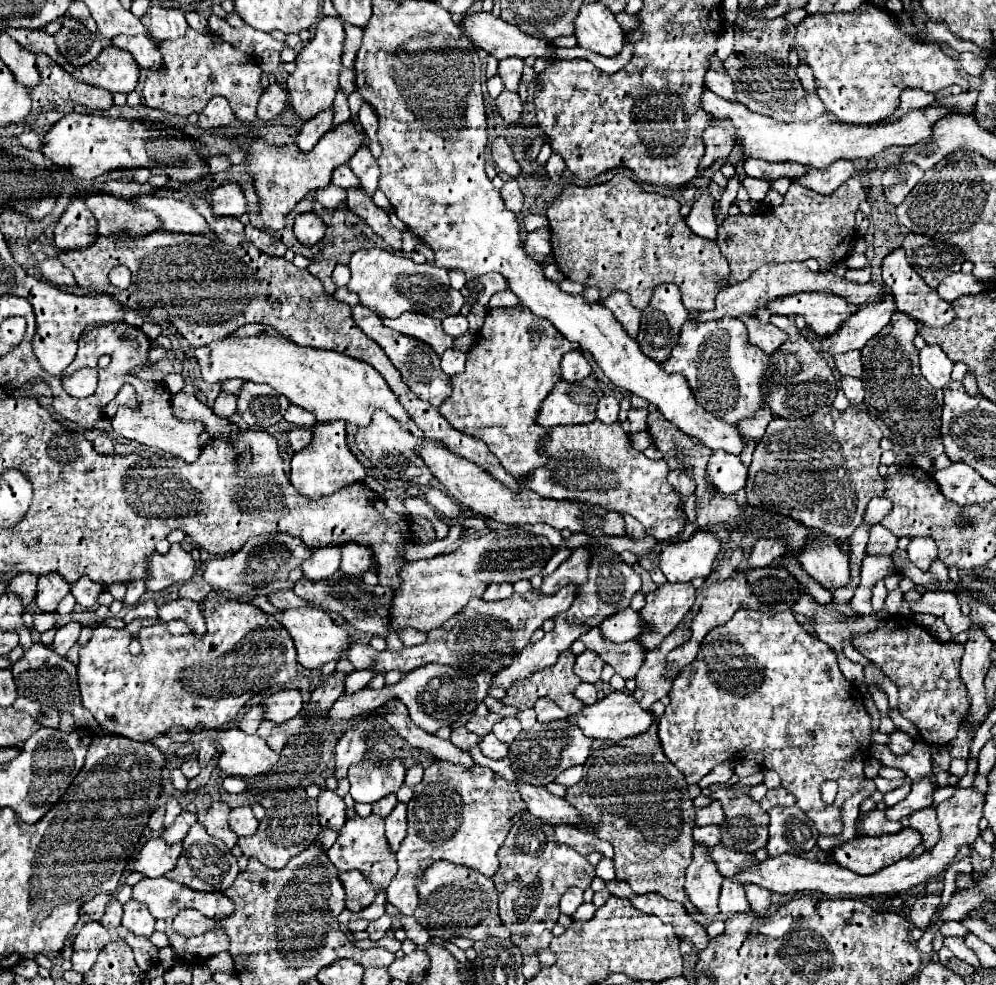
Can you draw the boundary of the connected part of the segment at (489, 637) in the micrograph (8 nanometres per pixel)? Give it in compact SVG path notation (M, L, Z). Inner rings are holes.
M567 585L553 597L547 597L535 589L519 595L513 593L509 599L487 603L483 599L471 599L459 615L447 619L447 623L431 629L427 641L415 647L403 647L401 651L375 651L371 645L353 643L349 647L349 661L355 669L369 669L373 673L389 673L393 669L409 673L427 663L445 663L451 667L471 667L471 671L501 671L511 661L511 655L519 653L531 639L533 631L543 625L543 621L553 619L557 613L567 611L575 599L577 585Z

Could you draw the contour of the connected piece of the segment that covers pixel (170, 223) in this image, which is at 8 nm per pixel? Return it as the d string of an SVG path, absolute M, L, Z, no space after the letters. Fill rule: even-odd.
M143 195L143 197L135 197L133 203L145 205L153 213L157 213L163 221L165 231L191 233L191 235L211 235L215 239L207 221L203 219L203 215L199 215L189 201L181 201L181 199L173 199L173 197Z

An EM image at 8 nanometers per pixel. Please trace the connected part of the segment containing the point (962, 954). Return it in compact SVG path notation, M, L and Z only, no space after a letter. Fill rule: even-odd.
M945 937L943 945L945 945L949 951L953 951L953 955L955 955L957 959L961 959L961 961L973 965L973 967L979 967L979 959L977 959L977 955L975 955L969 947L965 947L963 937Z

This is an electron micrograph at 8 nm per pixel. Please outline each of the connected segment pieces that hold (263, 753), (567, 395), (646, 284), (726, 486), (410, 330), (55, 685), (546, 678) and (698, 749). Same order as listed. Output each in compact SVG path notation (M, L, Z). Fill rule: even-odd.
M241 729L223 731L217 737L217 765L233 777L253 777L271 769L279 755L267 747L257 735L247 735Z
M589 375L583 381L565 383L559 381L555 389L543 401L539 411L541 427L557 427L557 425L587 425L597 419L595 407L599 401L601 389L597 385L597 377Z
M615 175L605 185L565 187L565 191L547 205L555 263L567 279L587 287L599 287L601 299L613 291L627 291L631 295L631 305L643 311L657 285L673 283L679 287L687 311L711 311L711 307L715 307L715 295L719 293L723 279L729 275L729 263L715 241L703 239L687 227L685 219L679 215L679 207L681 203L677 199L647 193L625 175Z
M713 451L709 463L707 463L707 483L723 493L733 495L739 489L745 487L747 479L747 467L741 463L737 455L725 453L725 451Z
M403 313L395 321L387 319L385 323L389 327L393 327L395 331L403 333L403 335L409 335L409 337L413 337L417 341L427 343L437 355L443 355L445 349L453 347L453 339L443 331L441 321L431 319L427 315L421 315L421 313Z
M35 643L29 651L23 653L23 657L13 665L13 679L17 683L19 697L27 697L31 701L39 701L41 705L55 707L59 713L71 713L77 721L87 719L91 713L83 707L79 697L79 685L77 685L77 667L67 661L65 657L59 657L51 647Z
M571 651L563 653L559 655L555 665L535 671L527 679L513 683L507 689L507 695L501 699L501 703L513 705L517 709L527 709L533 707L537 699L547 697L567 713L577 713L583 707L583 703L573 697L573 689L581 683L573 673L575 655ZM561 671L567 671L567 677Z
M739 609L733 619L717 629L713 629L707 639L703 639L701 647L699 647L699 655L697 659L685 667L681 671L681 675L675 679L675 683L671 685L669 691L671 703L667 705L663 717L659 719L659 739L661 739L661 747L667 755L667 759L685 775L689 785L697 785L715 765L723 763L723 761L741 761L741 759L753 759L757 761L763 769L775 771L781 777L781 785L797 799L797 807L815 823L815 827L819 829L821 835L839 835L839 831L843 829L841 825L841 805L845 799L849 799L861 785L861 781L865 779L863 775L863 767L865 761L869 759L869 747L871 747L871 717L863 705L863 697L859 693L859 689L847 681L843 677L843 673L839 671L835 653L831 651L829 645L825 645L821 639L817 639L815 635L809 635L803 631L803 627L795 621L794 614L791 611L785 613L763 613L753 611L752 609ZM833 779L839 785L839 793L835 797L833 805L825 805L821 799L821 783Z

